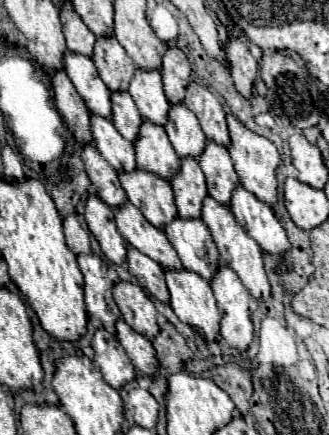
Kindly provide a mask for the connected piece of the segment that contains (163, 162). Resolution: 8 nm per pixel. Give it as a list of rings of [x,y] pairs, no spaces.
[[[144,120],[140,128],[140,138],[134,142],[138,168],[146,172],[158,172],[164,180],[170,182],[170,176],[178,172],[178,156],[164,132],[162,126],[154,126]]]

